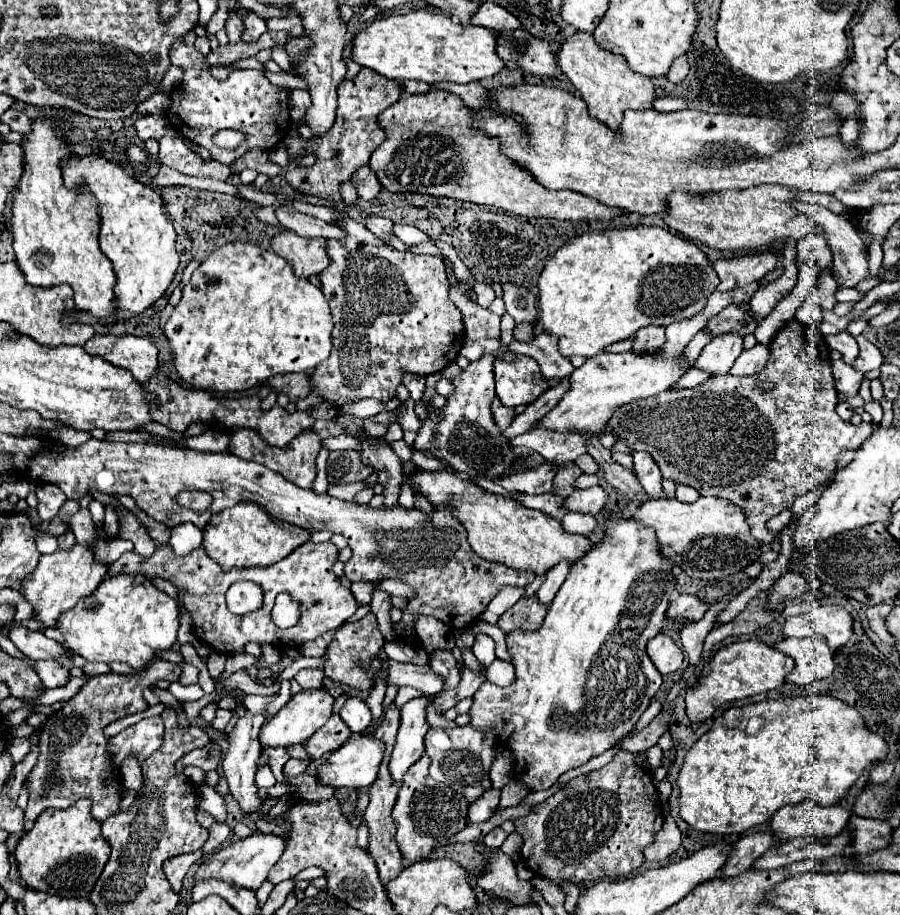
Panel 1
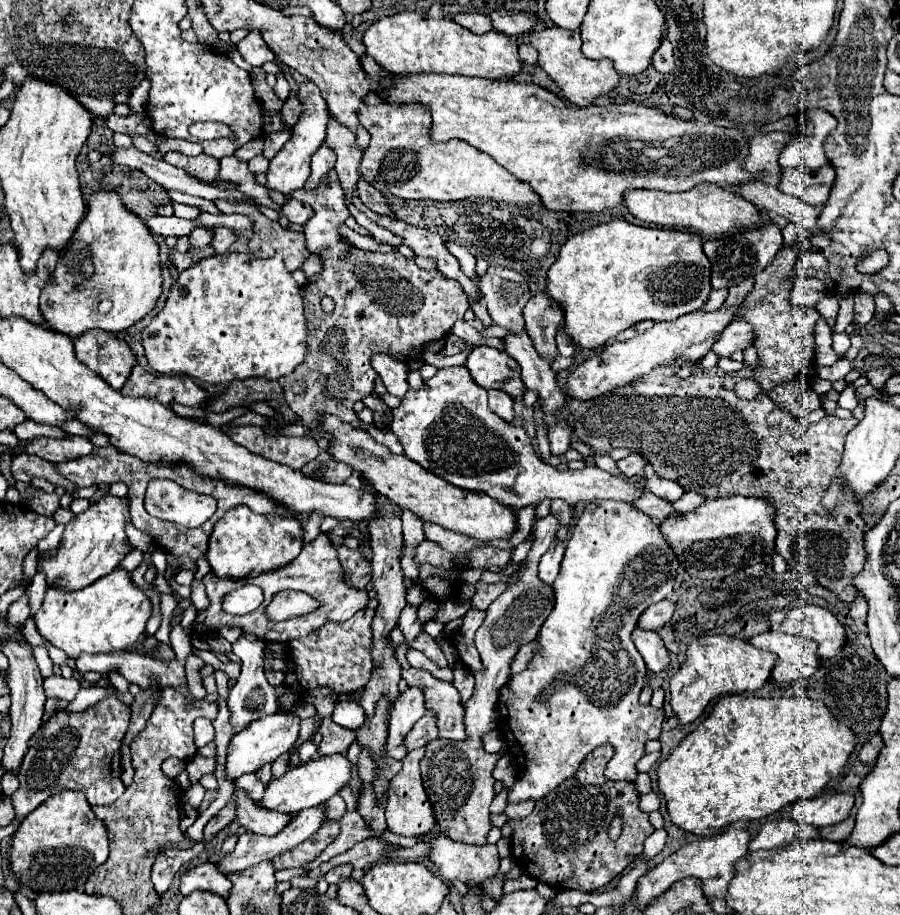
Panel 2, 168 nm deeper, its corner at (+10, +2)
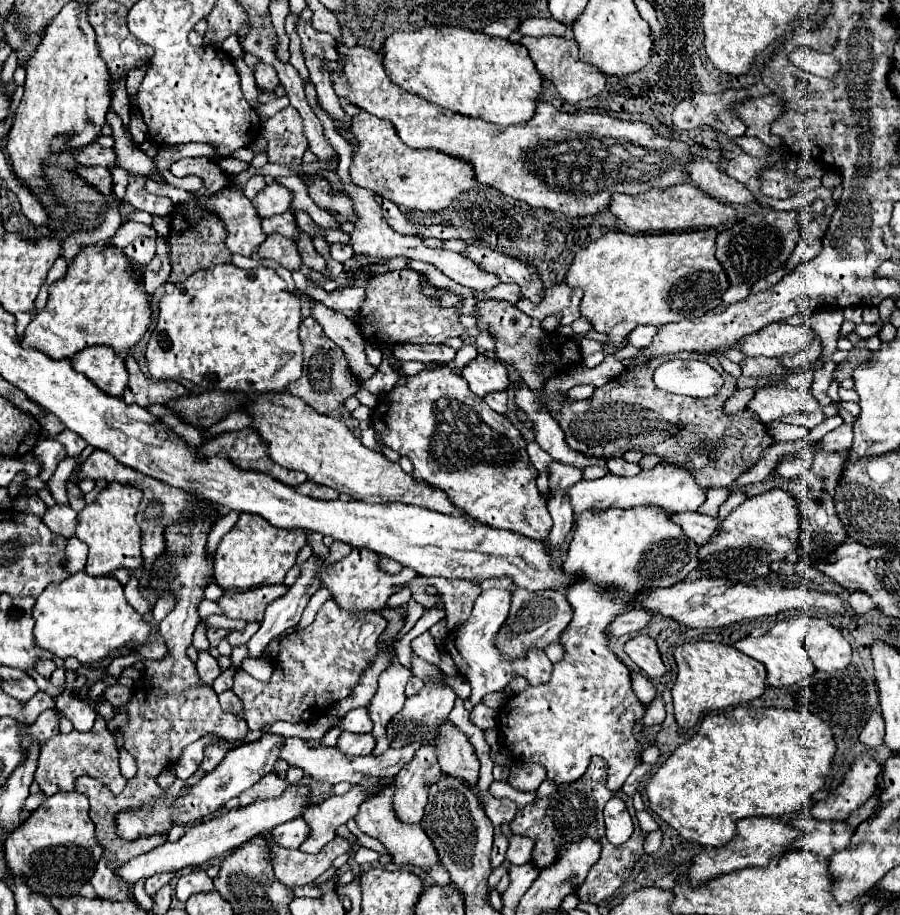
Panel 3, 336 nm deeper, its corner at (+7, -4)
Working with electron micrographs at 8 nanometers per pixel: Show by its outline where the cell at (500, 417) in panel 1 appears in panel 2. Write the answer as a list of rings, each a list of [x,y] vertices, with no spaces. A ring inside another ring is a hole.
[[[489,390],[489,410],[495,412],[505,422],[511,422],[513,420],[513,398],[503,392]]]

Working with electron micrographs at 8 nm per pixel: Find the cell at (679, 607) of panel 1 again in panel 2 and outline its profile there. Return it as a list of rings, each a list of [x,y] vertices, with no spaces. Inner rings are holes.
[[[661,600],[657,604],[651,604],[651,608],[647,608],[643,612],[643,616],[639,618],[639,628],[645,628],[645,630],[659,630],[661,626],[665,626],[671,616],[675,612],[675,604],[671,600]]]

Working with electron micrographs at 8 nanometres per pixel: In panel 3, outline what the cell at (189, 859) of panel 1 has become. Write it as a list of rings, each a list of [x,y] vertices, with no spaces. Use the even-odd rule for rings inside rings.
[[[156,874],[156,876],[152,876],[152,878],[148,878],[146,880],[146,884],[144,884],[144,890],[146,890],[146,894],[152,898],[166,882],[170,882],[172,880],[172,876],[174,874]]]

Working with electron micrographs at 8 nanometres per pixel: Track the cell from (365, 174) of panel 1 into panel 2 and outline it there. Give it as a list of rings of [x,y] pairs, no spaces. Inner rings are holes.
[[[363,178],[357,182],[357,194],[359,194],[359,200],[361,200],[369,210],[373,210],[373,212],[377,212],[377,214],[385,214],[385,216],[391,214],[385,196],[383,196],[377,188],[373,188],[371,184],[367,184]]]

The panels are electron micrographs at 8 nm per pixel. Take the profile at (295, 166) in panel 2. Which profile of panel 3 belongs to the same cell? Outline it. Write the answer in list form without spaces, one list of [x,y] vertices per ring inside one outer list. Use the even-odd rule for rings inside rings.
[[[274,182],[256,194],[252,204],[260,218],[270,218],[276,214],[284,214],[286,208],[290,208],[290,200],[292,192],[286,190],[282,184]]]

